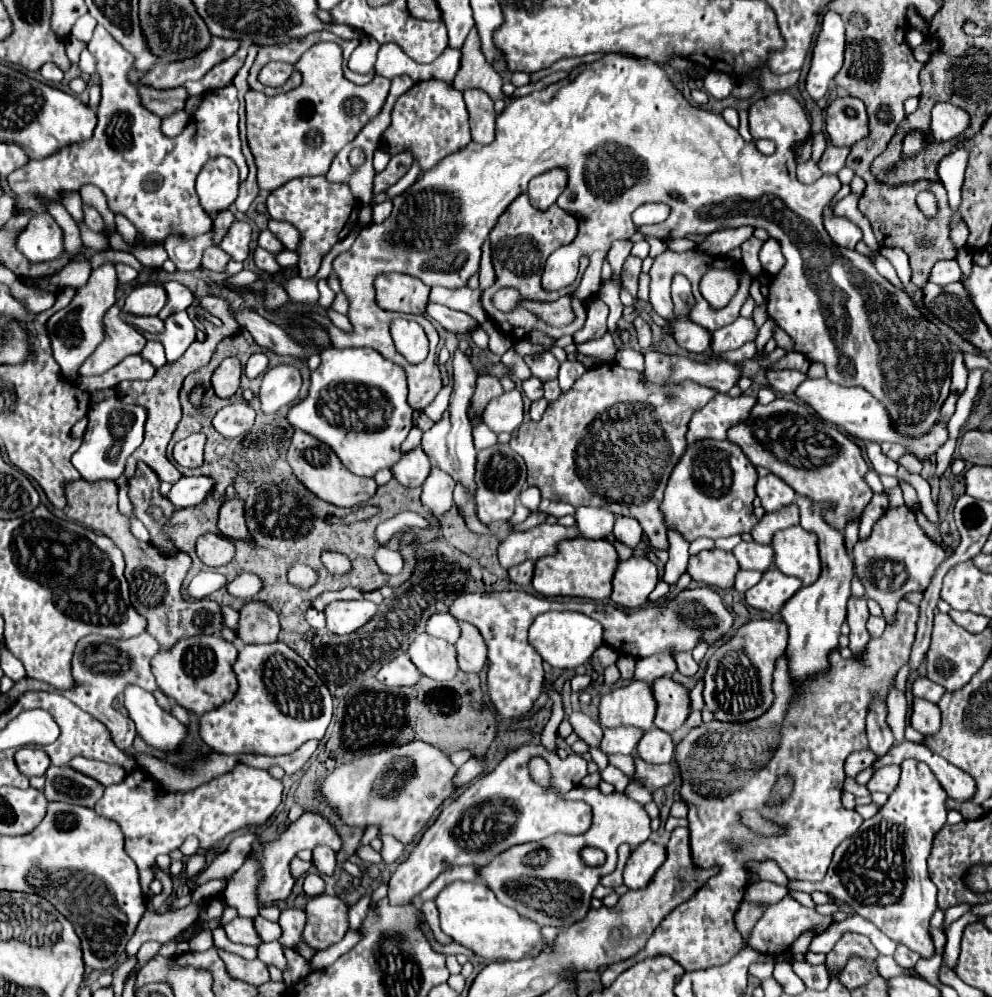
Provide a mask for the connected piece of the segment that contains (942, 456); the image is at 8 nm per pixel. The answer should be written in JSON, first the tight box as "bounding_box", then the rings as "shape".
{"bounding_box":[936,440,956,478],"shape":[[[948,440],[942,448],[938,448],[936,456],[938,456],[938,464],[936,464],[936,476],[942,478],[946,474],[946,470],[950,468],[950,462],[952,462],[952,454],[954,454],[954,448],[956,448],[956,440]]]}

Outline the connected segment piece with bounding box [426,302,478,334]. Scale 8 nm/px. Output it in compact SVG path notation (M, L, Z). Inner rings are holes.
M428 302L426 306L426 314L440 322L446 330L454 332L454 334L464 334L464 332L472 332L474 326L478 326L478 322L466 314L466 312L458 312L458 310L450 310L442 304L434 304L434 302Z

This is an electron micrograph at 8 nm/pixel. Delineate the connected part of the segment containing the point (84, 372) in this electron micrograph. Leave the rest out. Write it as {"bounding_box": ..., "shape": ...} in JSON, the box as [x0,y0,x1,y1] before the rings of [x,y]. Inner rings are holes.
{"bounding_box":[80,306,146,376],"shape":[[[112,306],[104,316],[104,340],[82,364],[80,376],[98,376],[114,368],[130,354],[140,354],[146,338],[120,320],[120,308]]]}

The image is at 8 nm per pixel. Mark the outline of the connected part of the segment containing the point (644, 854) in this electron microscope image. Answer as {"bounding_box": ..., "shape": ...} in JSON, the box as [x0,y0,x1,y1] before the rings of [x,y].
{"bounding_box":[624,840,666,888],"shape":[[[646,840],[644,844],[636,846],[626,862],[624,868],[624,884],[628,888],[644,888],[652,882],[656,870],[666,860],[666,848]]]}

